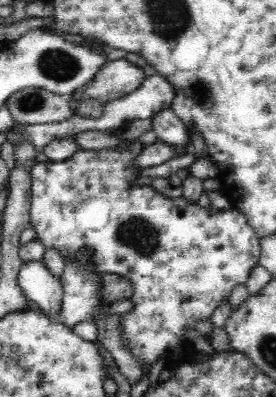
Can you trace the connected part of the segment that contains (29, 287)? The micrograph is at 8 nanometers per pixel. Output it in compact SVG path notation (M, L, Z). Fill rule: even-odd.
M29 262L19 271L18 285L24 295L37 303L41 314L59 322L62 308L62 283L44 267L43 262Z

